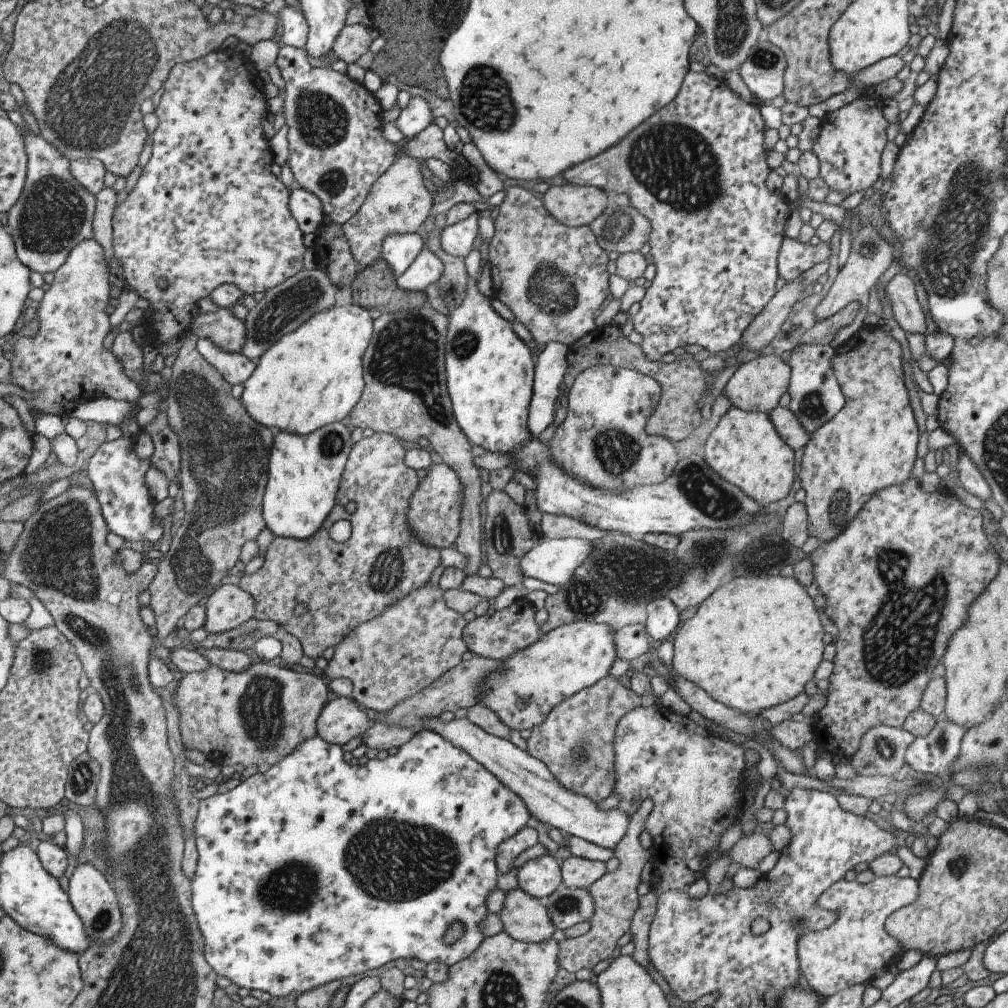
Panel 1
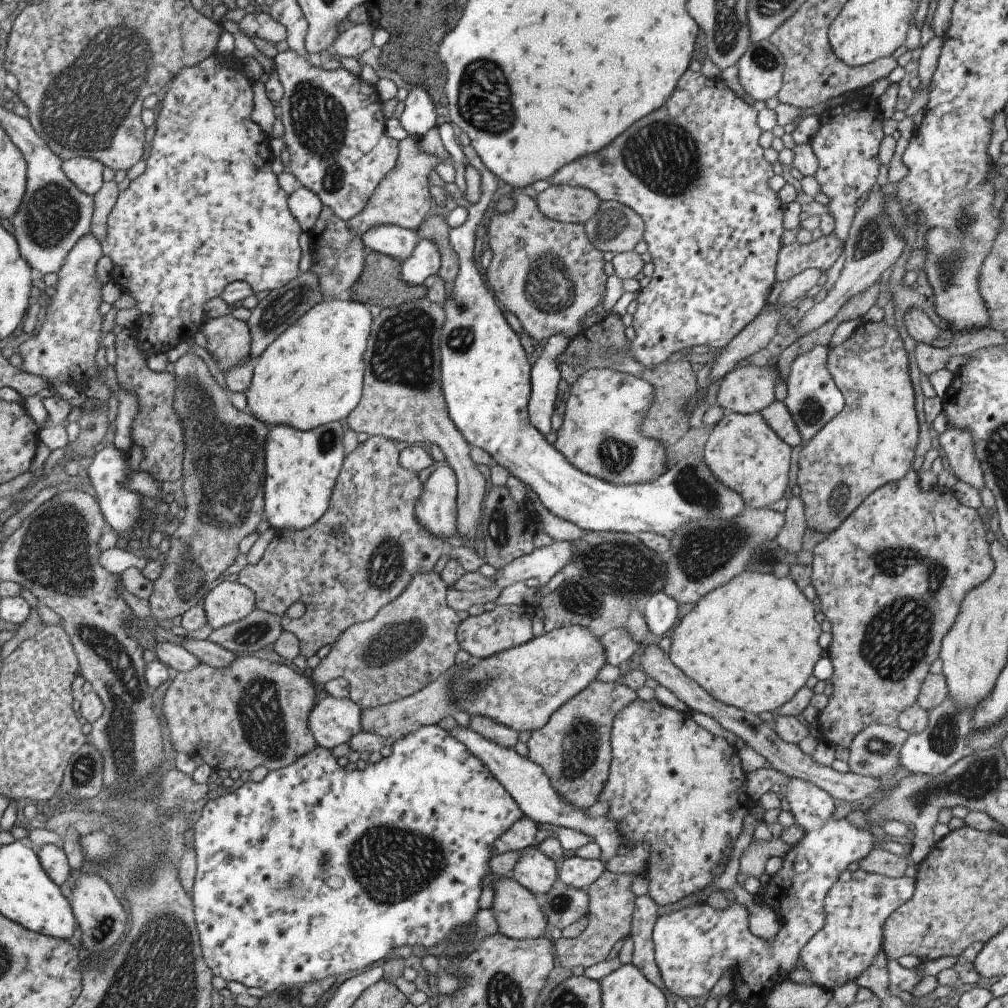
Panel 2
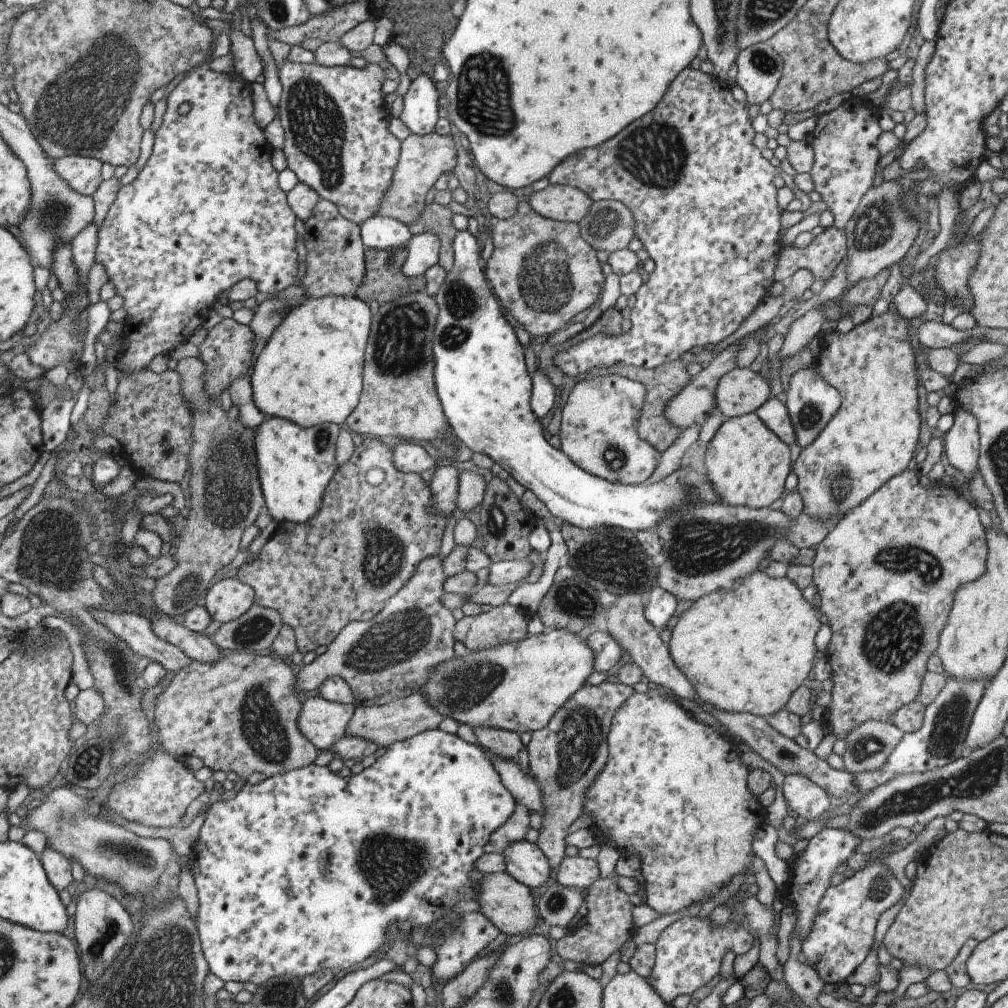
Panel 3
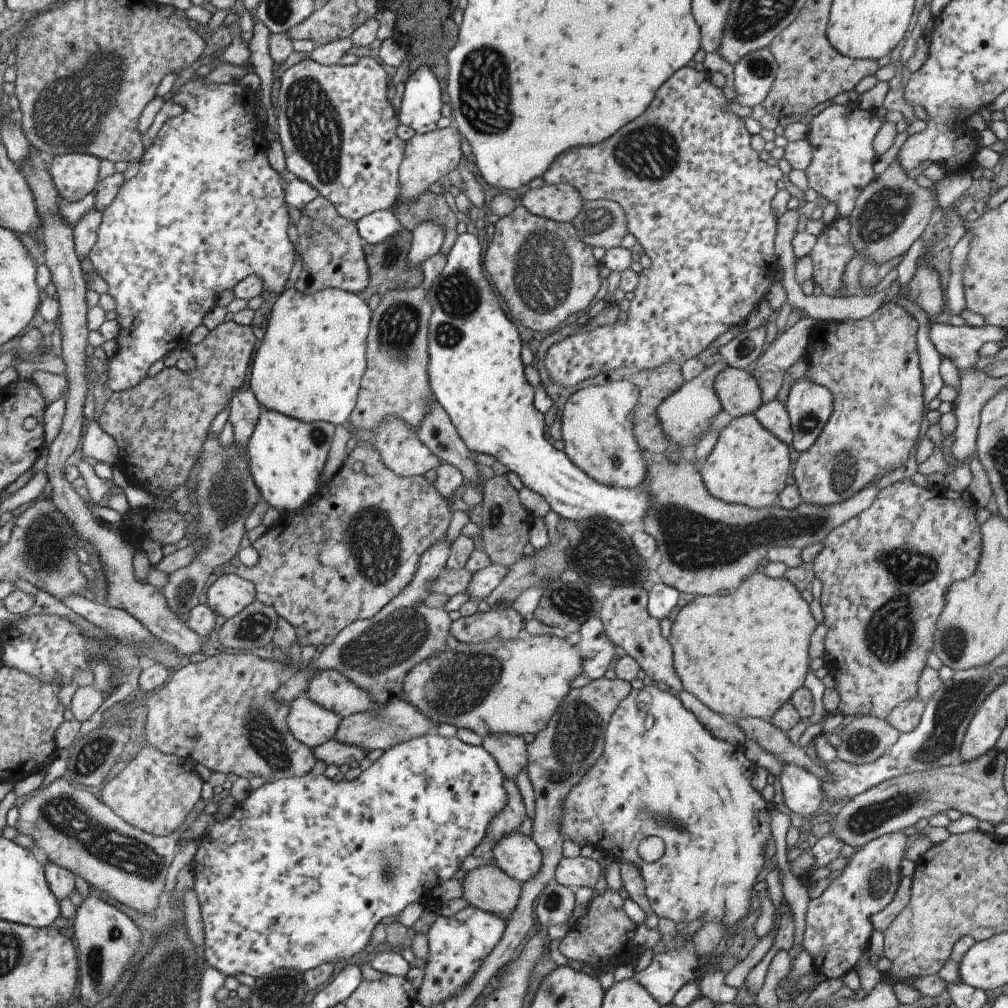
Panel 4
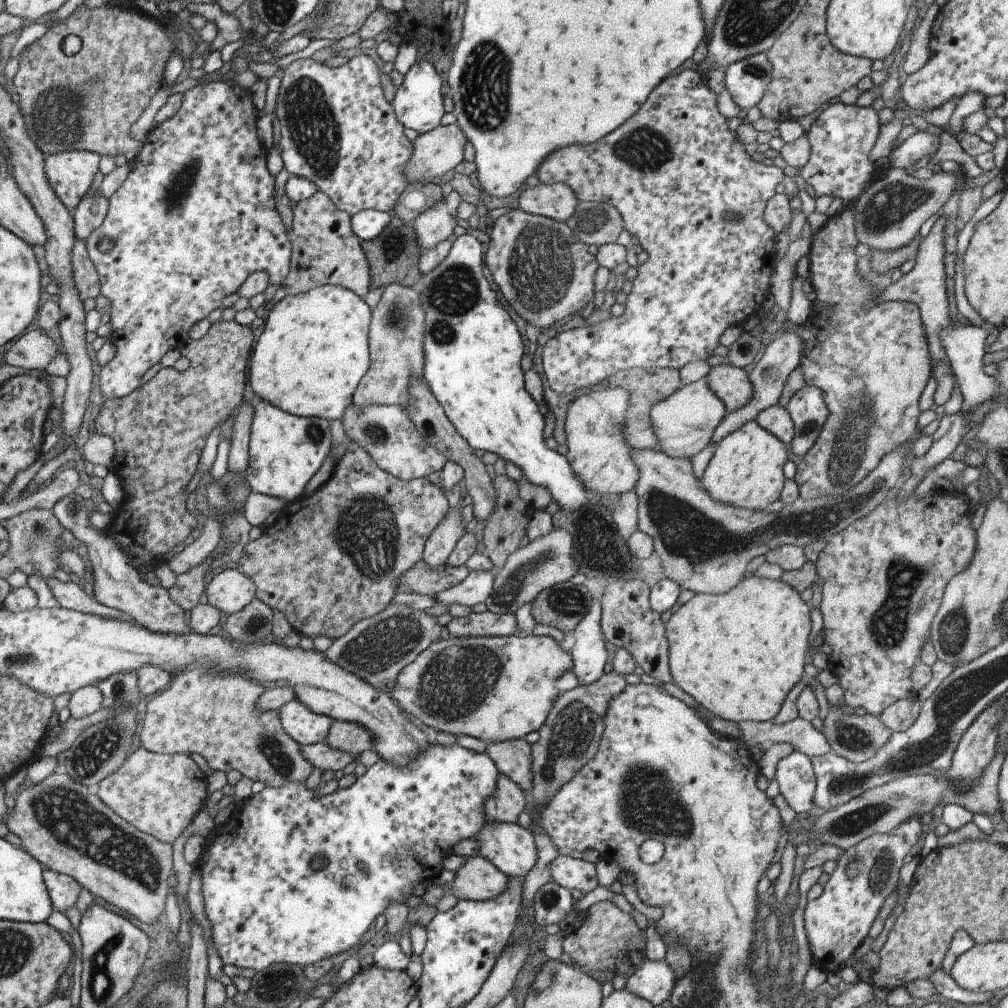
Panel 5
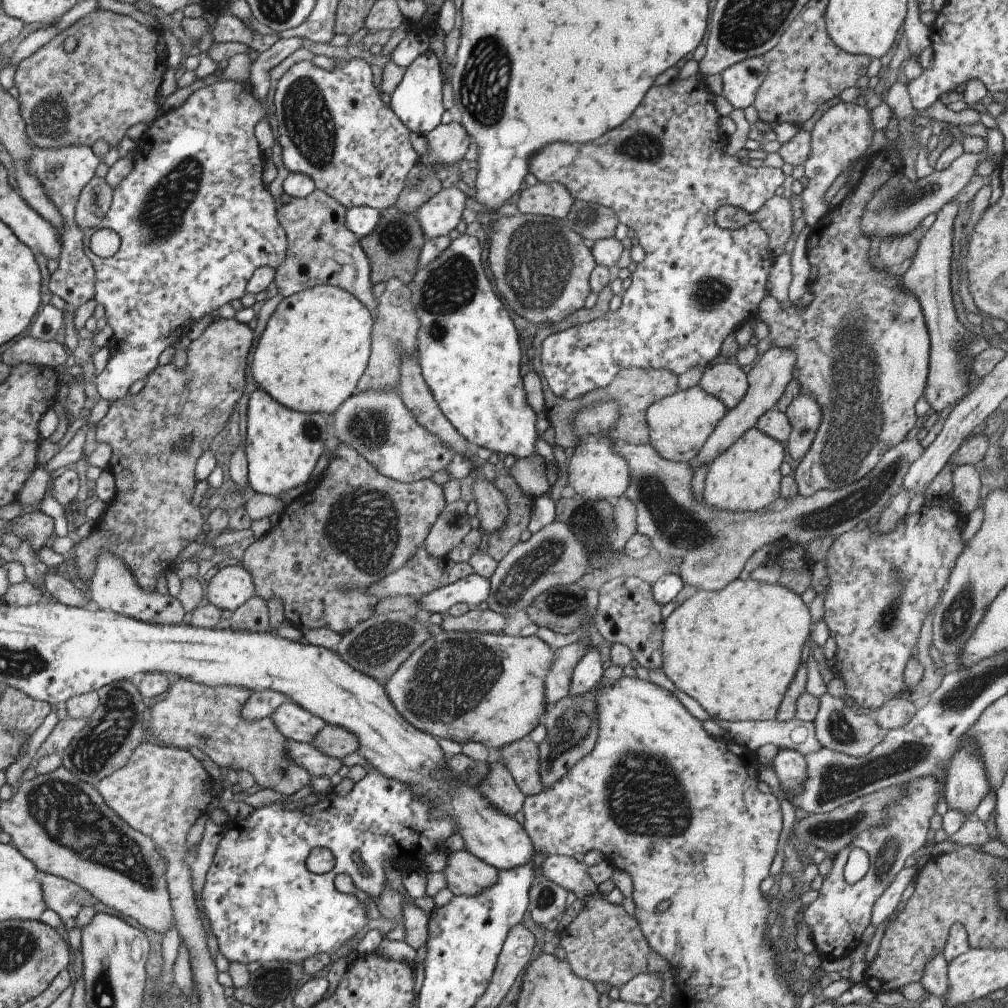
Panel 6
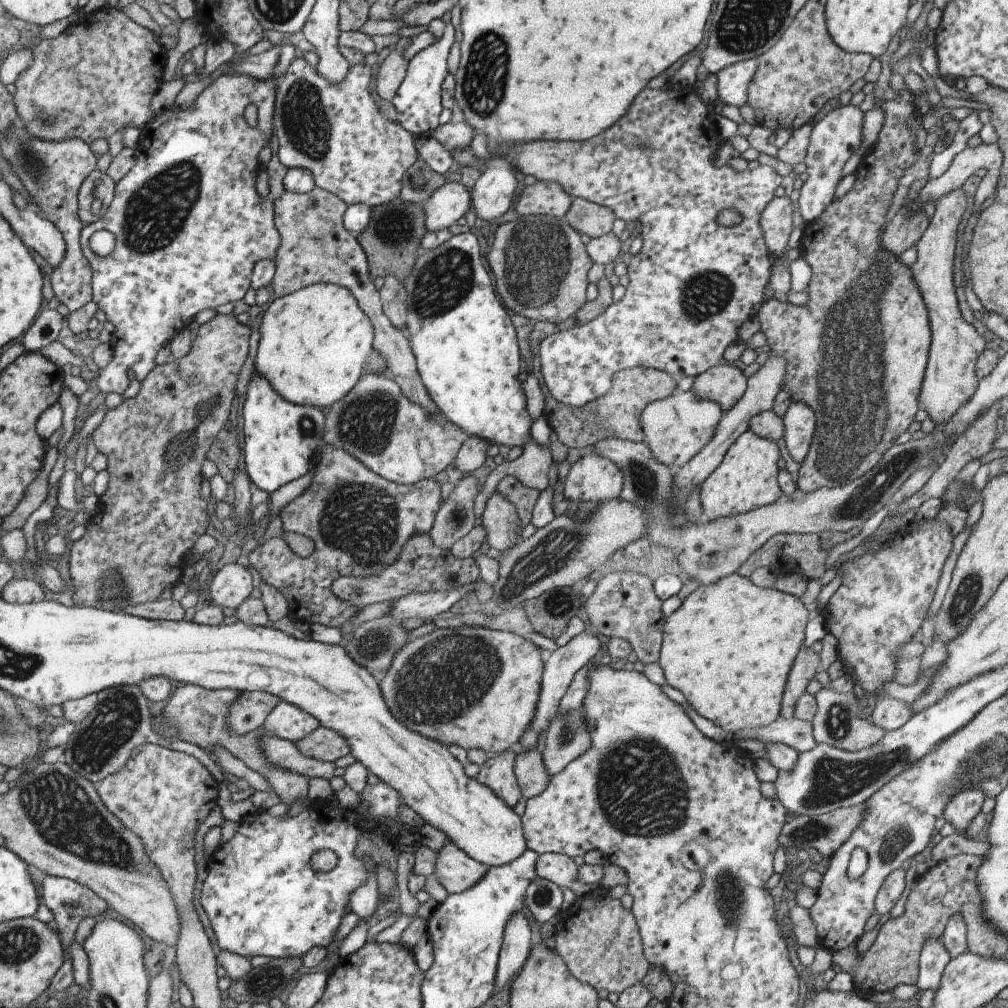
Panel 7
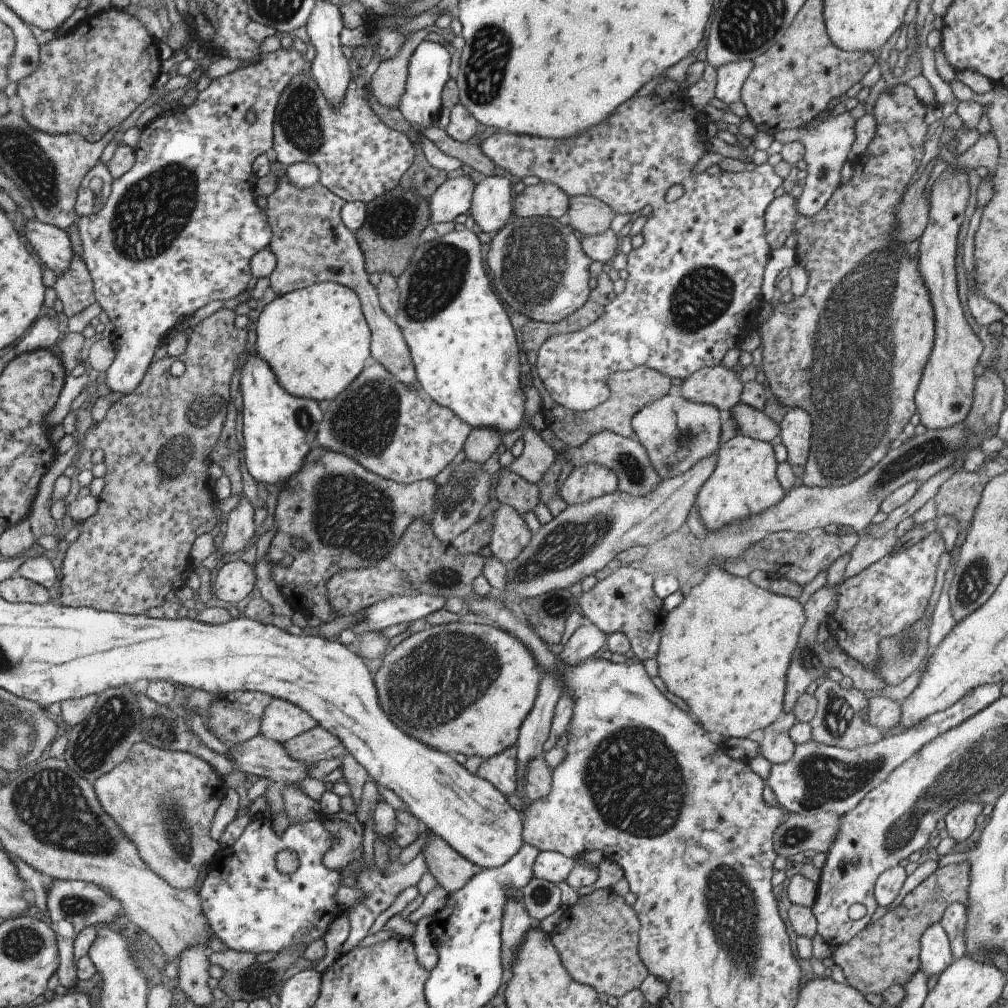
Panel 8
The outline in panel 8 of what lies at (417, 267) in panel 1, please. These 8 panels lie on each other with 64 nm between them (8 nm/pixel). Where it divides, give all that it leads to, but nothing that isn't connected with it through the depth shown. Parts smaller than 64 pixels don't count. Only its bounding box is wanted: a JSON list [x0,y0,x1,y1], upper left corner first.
[429,175,476,223]

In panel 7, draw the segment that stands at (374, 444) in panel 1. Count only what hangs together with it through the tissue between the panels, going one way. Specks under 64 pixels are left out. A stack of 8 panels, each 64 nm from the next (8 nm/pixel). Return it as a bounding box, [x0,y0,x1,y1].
[246,444,442,628]

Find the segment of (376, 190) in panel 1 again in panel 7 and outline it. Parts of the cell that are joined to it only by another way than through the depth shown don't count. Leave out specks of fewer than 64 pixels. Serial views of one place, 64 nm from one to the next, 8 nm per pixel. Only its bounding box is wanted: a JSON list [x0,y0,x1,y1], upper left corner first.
[432,105,476,154]

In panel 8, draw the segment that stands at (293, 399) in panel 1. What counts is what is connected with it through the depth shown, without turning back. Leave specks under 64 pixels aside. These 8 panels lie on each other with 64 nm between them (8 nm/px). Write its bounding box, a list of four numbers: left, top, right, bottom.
[255,280,371,405]

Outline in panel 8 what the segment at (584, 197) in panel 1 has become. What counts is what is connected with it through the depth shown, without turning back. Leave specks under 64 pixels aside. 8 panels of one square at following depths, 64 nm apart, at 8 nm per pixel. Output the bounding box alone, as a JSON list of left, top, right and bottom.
[513,183,569,217]

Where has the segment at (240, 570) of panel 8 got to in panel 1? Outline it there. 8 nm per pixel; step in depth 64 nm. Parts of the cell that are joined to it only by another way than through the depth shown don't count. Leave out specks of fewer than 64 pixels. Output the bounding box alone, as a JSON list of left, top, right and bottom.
[205,584,255,633]

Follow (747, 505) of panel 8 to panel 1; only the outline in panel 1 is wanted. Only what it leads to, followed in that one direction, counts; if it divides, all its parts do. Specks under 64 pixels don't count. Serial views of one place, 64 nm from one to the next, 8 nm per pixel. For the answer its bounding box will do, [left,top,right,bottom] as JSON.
[703,406,794,507]

